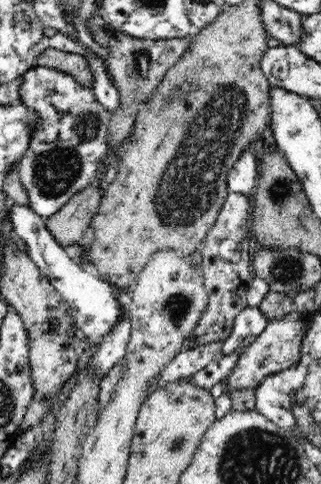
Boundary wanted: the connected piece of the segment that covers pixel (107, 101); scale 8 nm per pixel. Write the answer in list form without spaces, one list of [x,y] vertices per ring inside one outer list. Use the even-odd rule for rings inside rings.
[[[87,48],[87,50],[92,53],[92,57],[89,59],[84,57],[84,59],[88,61],[92,73],[94,73],[94,76],[92,76],[94,77],[91,88],[92,94],[107,111],[114,112],[114,110],[118,108],[118,102],[120,102],[118,89],[115,87],[114,83],[106,77],[104,59],[90,49]]]

